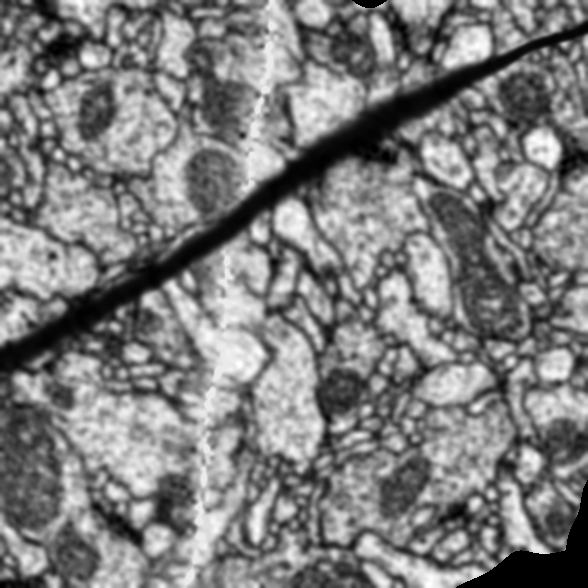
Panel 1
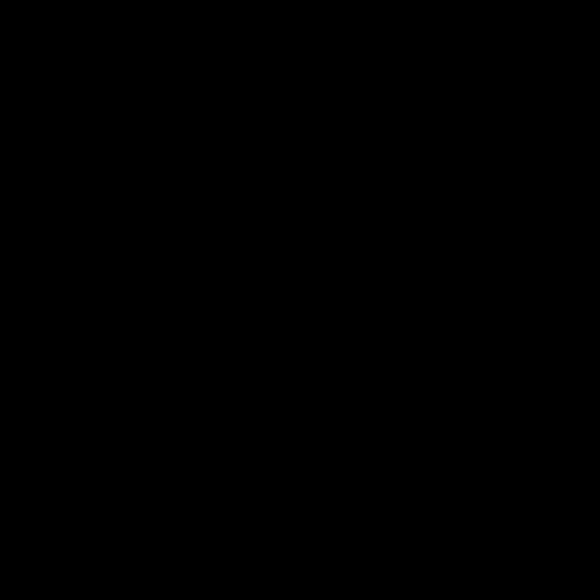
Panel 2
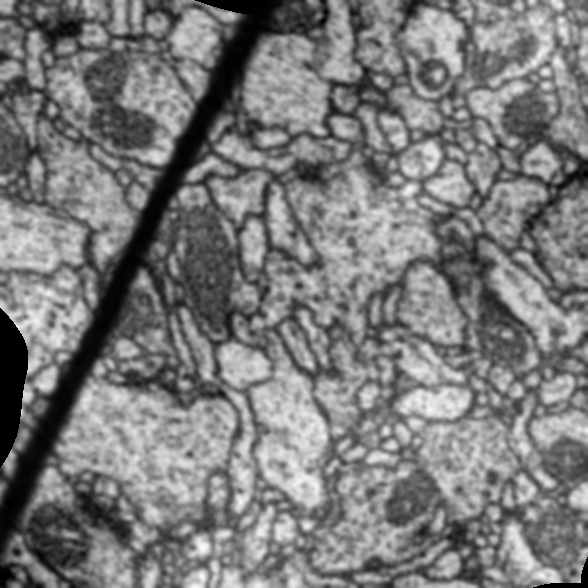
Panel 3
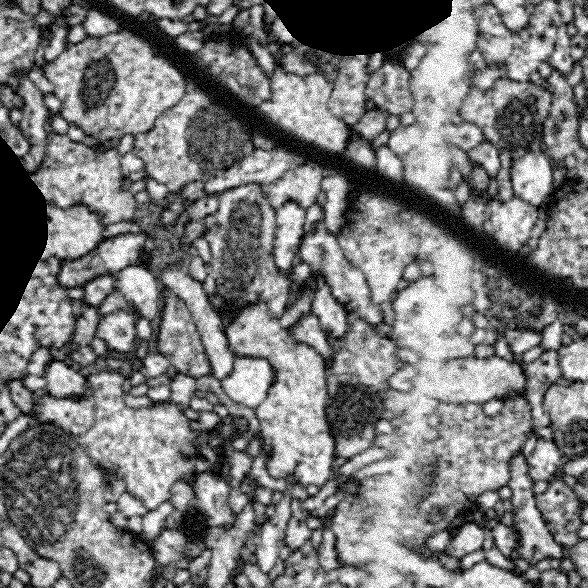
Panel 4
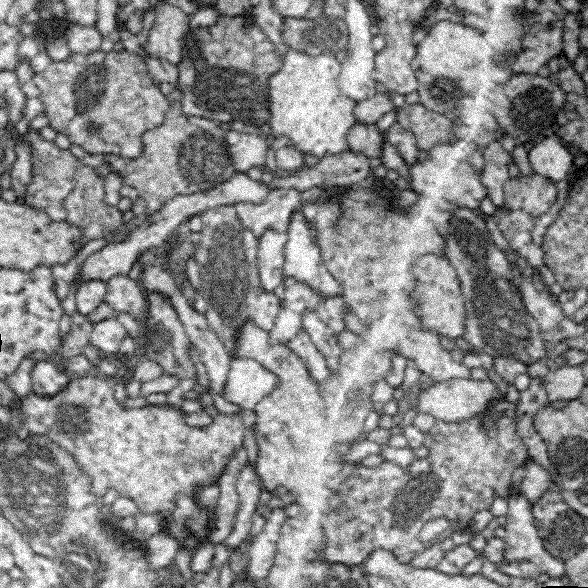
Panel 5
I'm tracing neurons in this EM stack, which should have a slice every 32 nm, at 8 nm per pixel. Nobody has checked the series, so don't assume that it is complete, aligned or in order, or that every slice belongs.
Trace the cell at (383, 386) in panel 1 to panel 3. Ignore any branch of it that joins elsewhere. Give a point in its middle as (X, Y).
(365, 400)

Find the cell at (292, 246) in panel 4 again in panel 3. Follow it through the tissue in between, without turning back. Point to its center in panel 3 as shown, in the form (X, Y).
(253, 242)

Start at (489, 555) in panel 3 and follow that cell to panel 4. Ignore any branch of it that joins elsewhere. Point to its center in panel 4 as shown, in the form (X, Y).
(505, 538)

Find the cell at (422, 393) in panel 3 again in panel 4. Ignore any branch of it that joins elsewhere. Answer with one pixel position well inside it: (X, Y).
(465, 380)

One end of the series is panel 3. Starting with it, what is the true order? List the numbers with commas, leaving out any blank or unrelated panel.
3, 5, 1, 4

